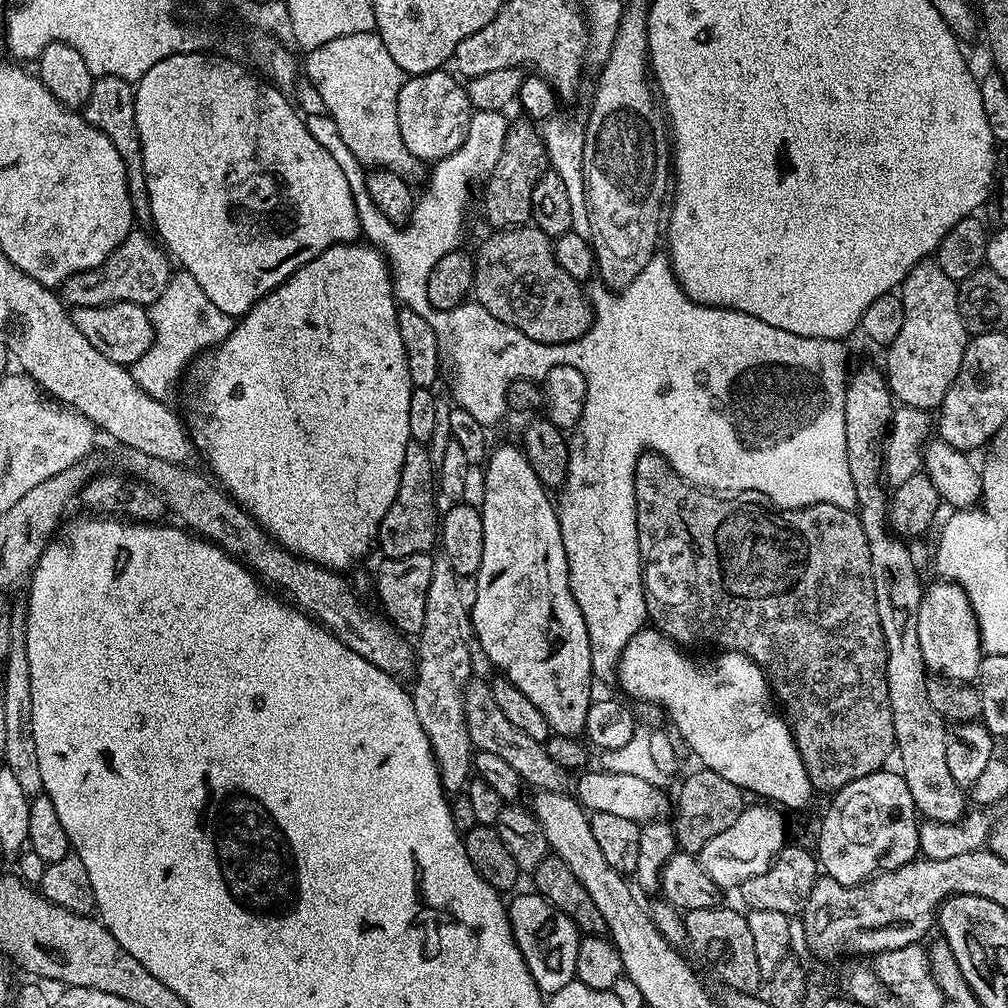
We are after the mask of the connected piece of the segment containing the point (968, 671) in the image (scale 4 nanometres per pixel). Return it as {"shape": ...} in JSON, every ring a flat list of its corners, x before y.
{"shape":[[943,578,937,584,924,588,924,597,918,606,918,646,922,646,924,665,933,677,953,682,972,682,979,677,982,649,980,647,980,627,976,621,974,610,970,606,970,598,962,590,962,586]]}

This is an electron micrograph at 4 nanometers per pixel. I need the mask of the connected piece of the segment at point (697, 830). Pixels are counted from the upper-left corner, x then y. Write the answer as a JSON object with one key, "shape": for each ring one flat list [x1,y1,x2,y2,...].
{"shape":[[704,767,702,772,684,778,678,794,678,816,672,825,676,842,681,851,697,855,702,846,727,827,734,825,746,807,746,794,738,786,723,778,716,771]]}

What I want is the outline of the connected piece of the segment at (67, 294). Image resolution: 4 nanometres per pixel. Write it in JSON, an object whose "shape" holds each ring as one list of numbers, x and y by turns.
{"shape":[[140,230,132,231,108,255,106,262,102,262,97,268,71,276,62,285,62,299,65,305,81,308,82,306,106,306,114,302,130,302,151,306,158,298,158,294,166,290,168,281,174,275,174,268,170,263,169,253,151,235,149,236]]}

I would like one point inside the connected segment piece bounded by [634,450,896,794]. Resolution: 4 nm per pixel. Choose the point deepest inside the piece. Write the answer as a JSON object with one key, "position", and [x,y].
{"position":[793,589]}

